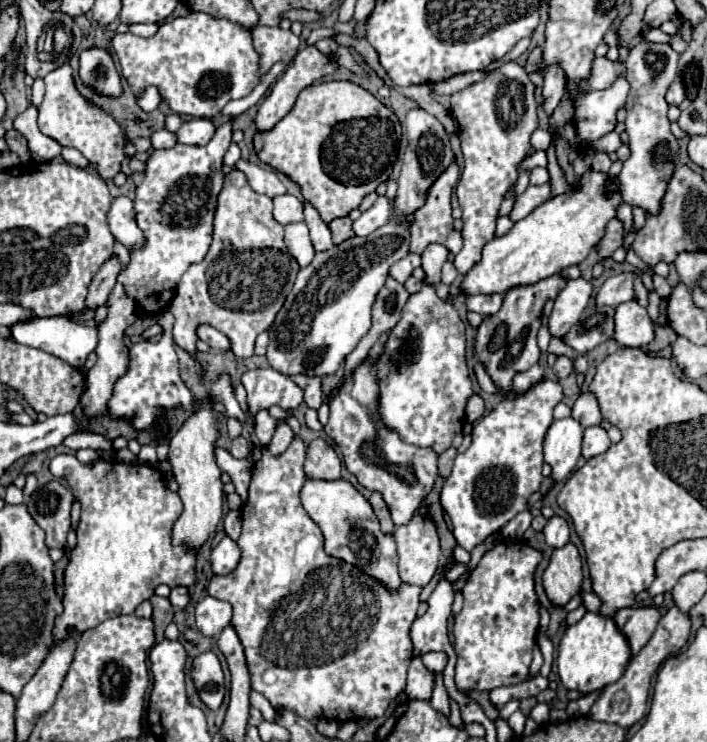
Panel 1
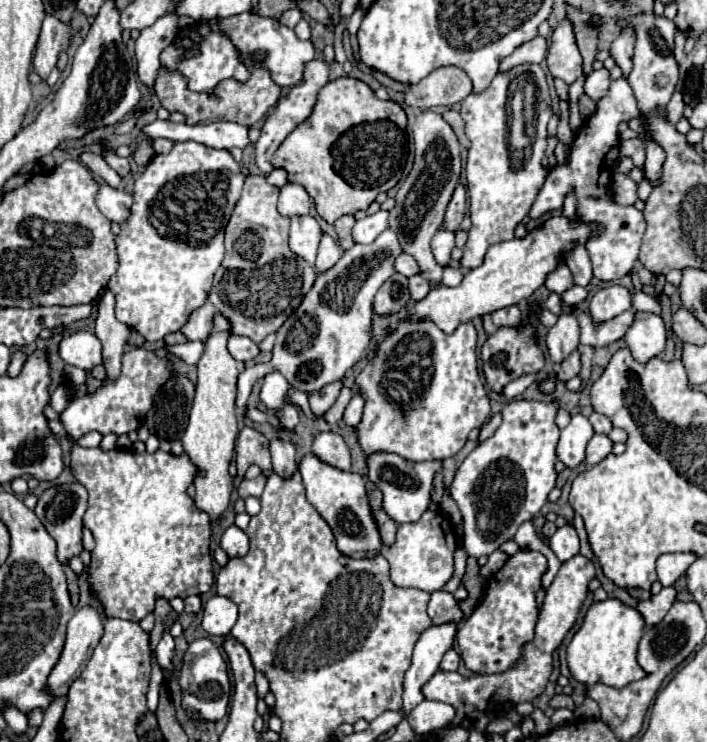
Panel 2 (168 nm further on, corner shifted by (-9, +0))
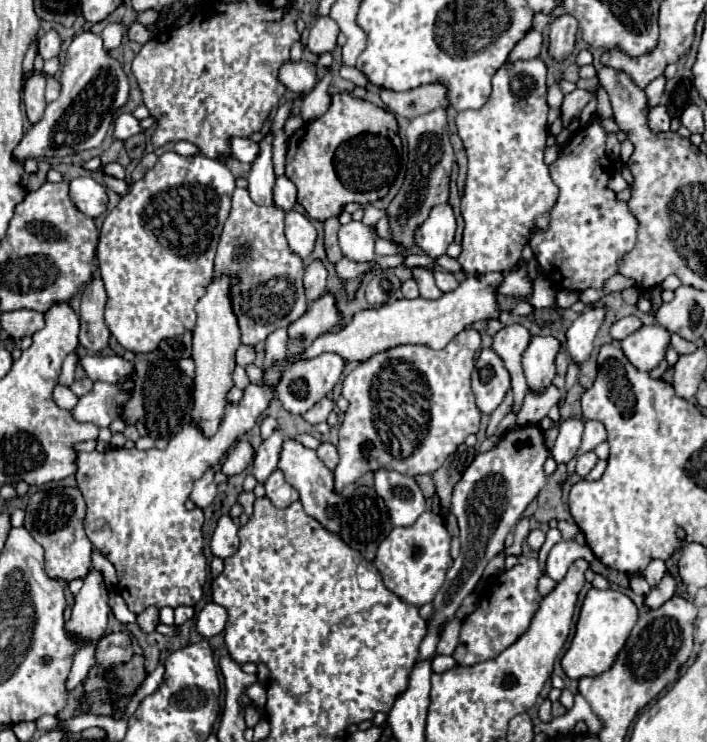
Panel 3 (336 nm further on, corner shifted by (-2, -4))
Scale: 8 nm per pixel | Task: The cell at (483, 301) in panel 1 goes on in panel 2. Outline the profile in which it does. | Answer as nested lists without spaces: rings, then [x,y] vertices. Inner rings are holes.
[[[508,306],[492,312],[492,320],[496,326],[518,326],[522,318],[522,312],[518,306]]]

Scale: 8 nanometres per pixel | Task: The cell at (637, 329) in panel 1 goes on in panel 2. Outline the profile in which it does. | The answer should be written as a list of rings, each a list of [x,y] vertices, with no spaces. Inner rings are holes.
[[[634,312],[634,322],[624,336],[626,346],[638,362],[648,362],[666,346],[666,328],[658,314]]]

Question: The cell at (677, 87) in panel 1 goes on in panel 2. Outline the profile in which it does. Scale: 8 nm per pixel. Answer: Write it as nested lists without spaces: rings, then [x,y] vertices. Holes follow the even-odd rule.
[[[674,92],[672,100],[668,102],[668,108],[666,108],[666,114],[668,114],[668,122],[670,124],[676,124],[682,116],[682,110],[684,110],[684,100],[682,100],[682,92]]]

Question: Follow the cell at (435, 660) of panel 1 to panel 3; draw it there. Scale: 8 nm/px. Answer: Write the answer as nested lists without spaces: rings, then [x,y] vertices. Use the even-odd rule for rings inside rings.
[[[435,656],[433,662],[431,662],[431,668],[433,672],[447,672],[455,666],[457,662],[453,660],[453,656]]]

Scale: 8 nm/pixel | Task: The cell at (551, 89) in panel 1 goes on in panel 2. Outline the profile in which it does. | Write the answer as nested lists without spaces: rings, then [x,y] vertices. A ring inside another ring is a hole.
[[[562,20],[560,26],[554,30],[546,62],[552,76],[562,78],[566,84],[572,84],[582,76],[582,56],[578,52],[568,20]]]

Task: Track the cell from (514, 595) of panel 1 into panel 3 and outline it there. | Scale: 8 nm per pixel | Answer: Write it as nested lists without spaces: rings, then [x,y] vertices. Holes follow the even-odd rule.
[[[519,556],[519,564],[515,568],[505,570],[491,582],[477,610],[469,614],[461,624],[459,644],[457,644],[457,650],[453,652],[453,658],[457,660],[457,664],[473,666],[479,662],[487,662],[499,656],[505,648],[509,648],[529,628],[543,600],[543,596],[537,592],[539,578],[541,578],[541,568],[537,558]]]

